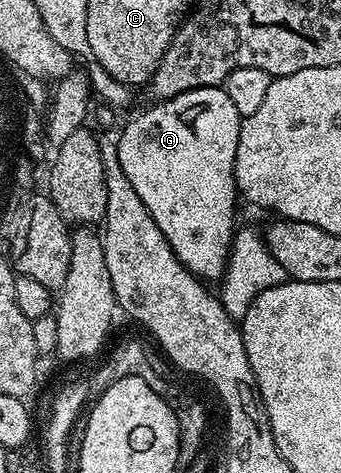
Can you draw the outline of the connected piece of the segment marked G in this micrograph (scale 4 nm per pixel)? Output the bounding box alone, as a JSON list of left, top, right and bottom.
[116,86,242,280]

